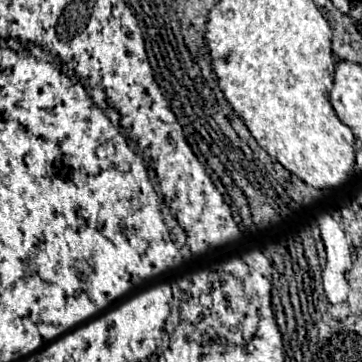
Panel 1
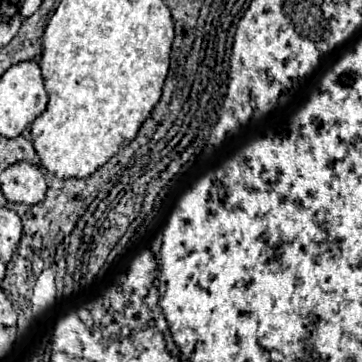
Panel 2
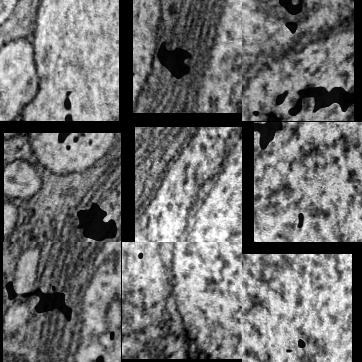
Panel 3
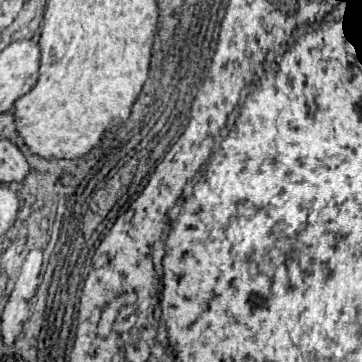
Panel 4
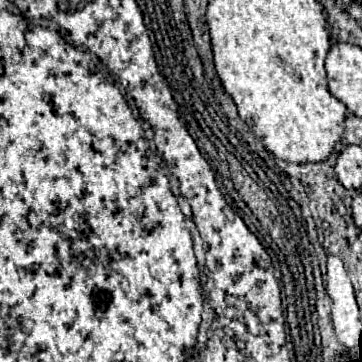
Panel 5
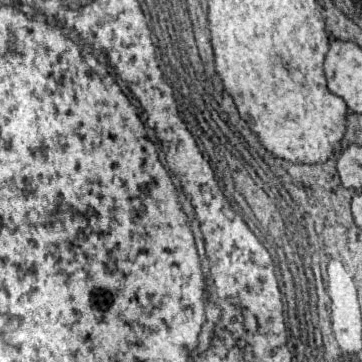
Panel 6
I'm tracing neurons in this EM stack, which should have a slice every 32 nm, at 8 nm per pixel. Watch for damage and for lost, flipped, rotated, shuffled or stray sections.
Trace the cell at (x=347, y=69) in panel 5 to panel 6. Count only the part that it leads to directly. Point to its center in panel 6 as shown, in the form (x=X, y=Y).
(x=351, y=75)

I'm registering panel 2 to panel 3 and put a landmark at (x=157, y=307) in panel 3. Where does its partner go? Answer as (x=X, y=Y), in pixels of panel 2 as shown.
(x=136, y=295)

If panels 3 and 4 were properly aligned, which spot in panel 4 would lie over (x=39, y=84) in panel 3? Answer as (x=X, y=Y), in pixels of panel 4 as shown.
(x=38, y=80)

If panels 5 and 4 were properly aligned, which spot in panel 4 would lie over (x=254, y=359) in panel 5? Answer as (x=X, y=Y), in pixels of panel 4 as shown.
(x=106, y=358)

